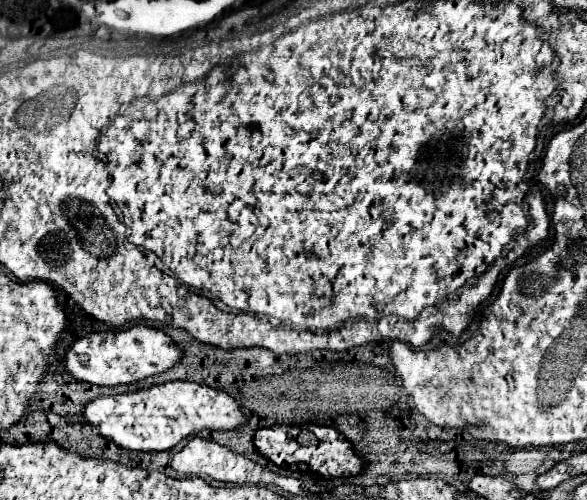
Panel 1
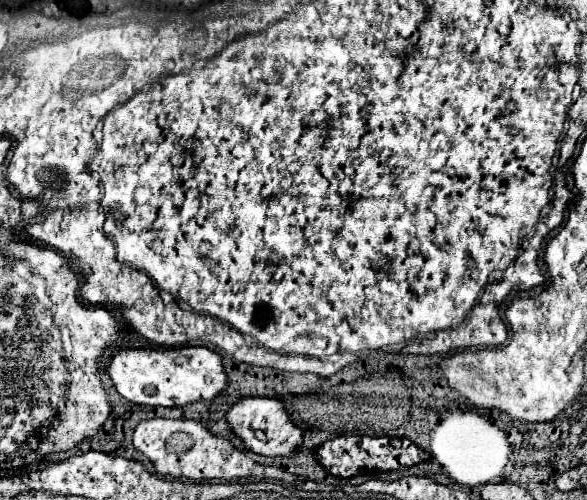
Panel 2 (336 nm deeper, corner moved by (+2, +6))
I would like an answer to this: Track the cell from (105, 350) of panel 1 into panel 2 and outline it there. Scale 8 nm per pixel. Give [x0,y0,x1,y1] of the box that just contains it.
[108,346,228,406]

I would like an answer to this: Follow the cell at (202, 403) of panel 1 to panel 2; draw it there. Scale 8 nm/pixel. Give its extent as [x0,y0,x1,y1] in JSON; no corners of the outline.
[226,398,302,456]

